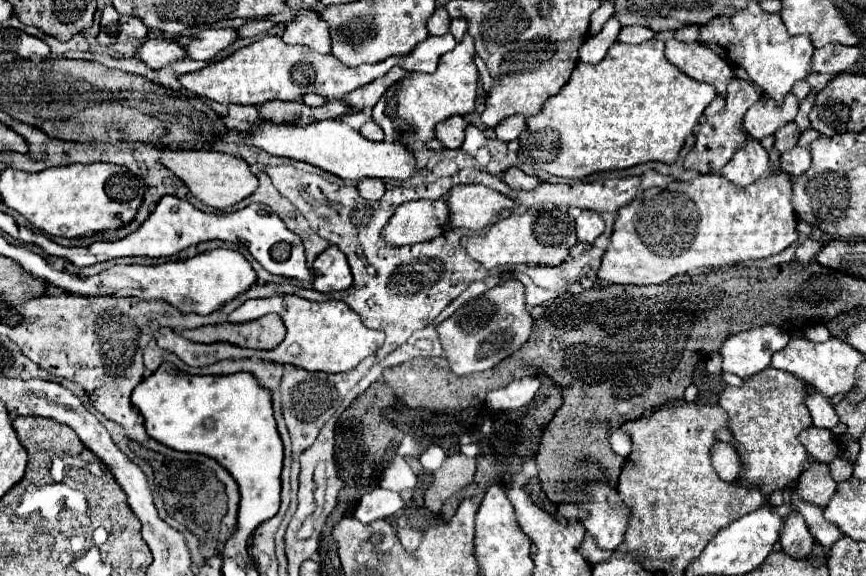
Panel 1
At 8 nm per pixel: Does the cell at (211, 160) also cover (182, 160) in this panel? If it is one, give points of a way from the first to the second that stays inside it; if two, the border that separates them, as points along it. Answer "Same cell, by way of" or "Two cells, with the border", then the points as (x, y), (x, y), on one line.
Same cell, by way of (196, 169)

